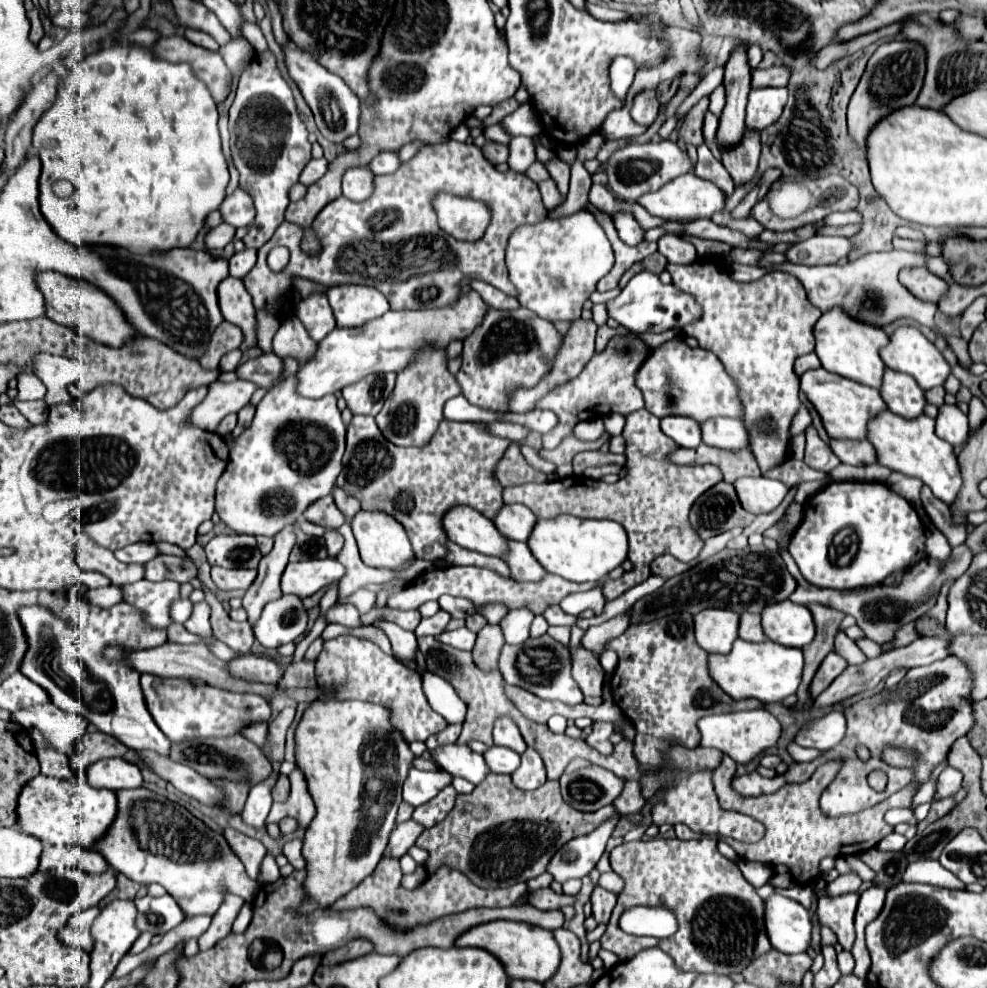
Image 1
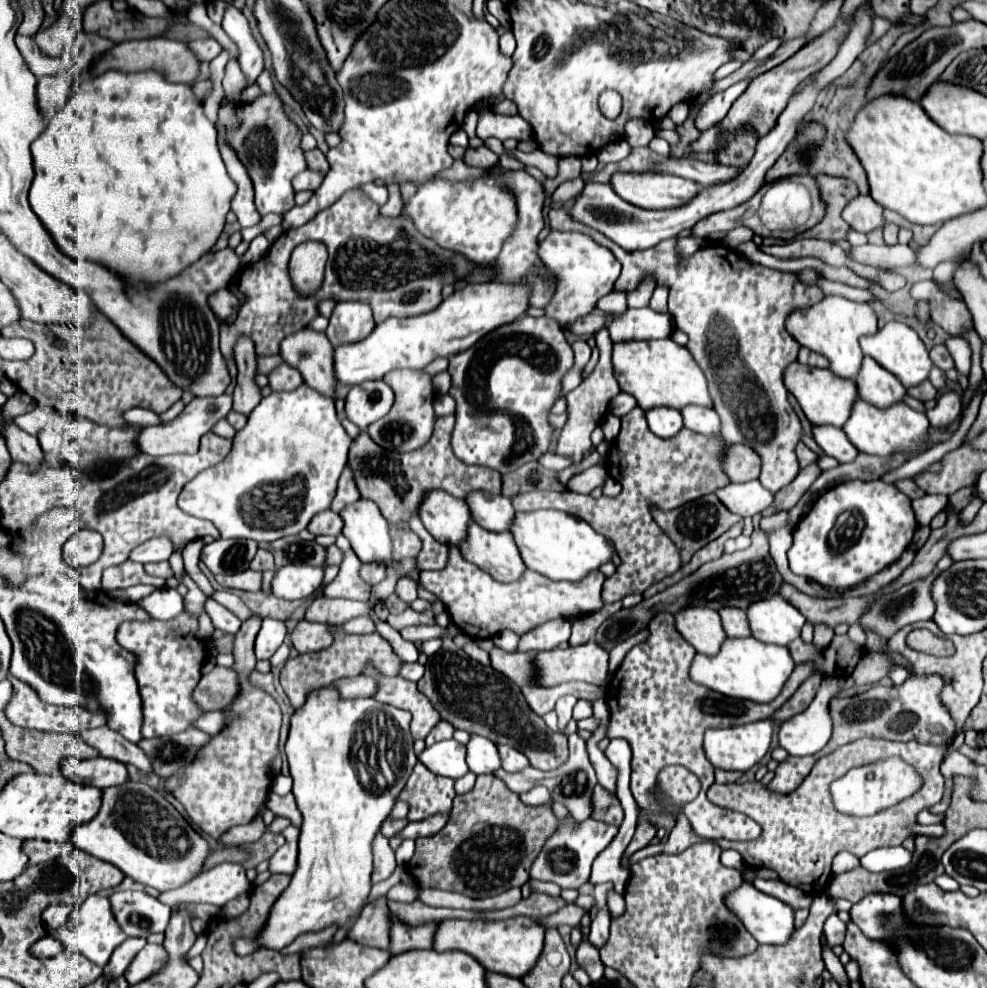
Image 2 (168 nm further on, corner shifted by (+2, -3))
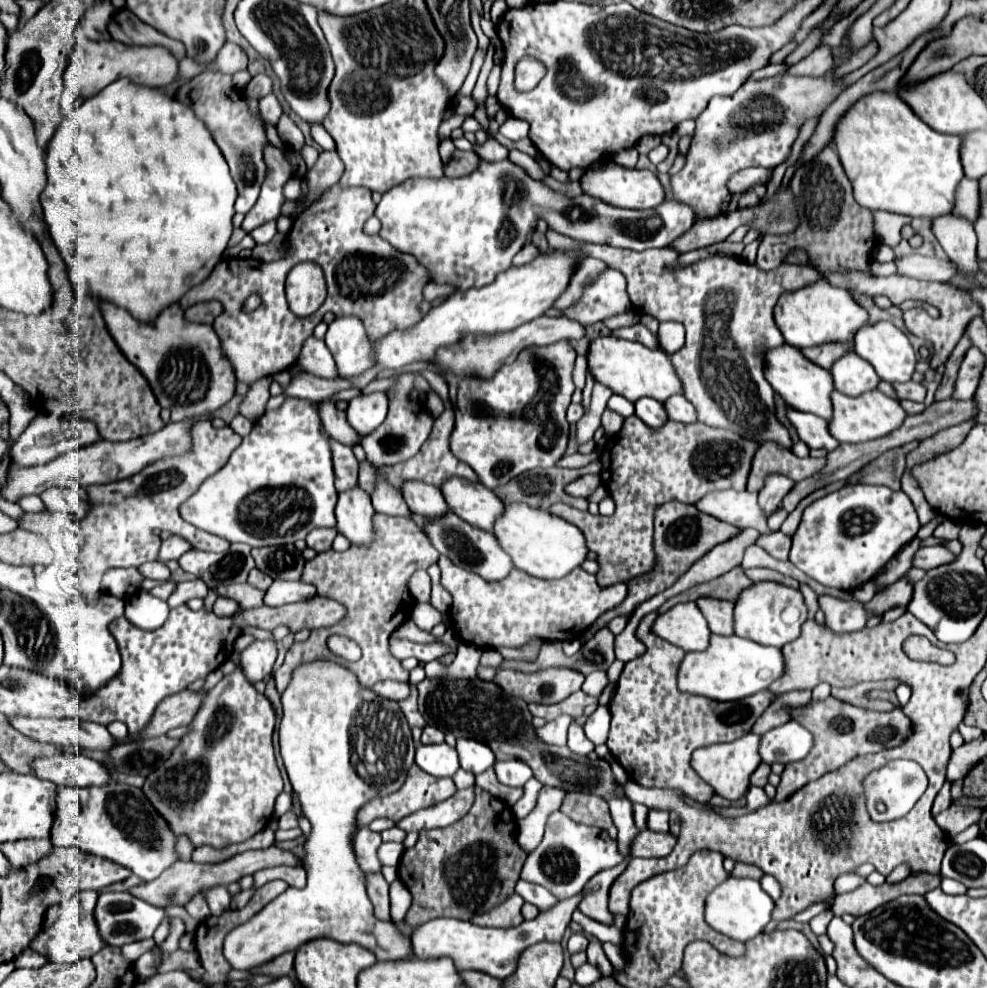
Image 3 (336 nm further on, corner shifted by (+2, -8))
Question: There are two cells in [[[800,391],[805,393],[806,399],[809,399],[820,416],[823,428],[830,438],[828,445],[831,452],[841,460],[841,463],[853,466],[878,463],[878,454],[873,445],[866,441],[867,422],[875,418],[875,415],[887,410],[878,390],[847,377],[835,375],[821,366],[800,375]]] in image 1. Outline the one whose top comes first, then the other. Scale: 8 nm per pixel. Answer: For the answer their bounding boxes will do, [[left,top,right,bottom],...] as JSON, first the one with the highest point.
[[800,366,887,440],[828,438,878,466]]

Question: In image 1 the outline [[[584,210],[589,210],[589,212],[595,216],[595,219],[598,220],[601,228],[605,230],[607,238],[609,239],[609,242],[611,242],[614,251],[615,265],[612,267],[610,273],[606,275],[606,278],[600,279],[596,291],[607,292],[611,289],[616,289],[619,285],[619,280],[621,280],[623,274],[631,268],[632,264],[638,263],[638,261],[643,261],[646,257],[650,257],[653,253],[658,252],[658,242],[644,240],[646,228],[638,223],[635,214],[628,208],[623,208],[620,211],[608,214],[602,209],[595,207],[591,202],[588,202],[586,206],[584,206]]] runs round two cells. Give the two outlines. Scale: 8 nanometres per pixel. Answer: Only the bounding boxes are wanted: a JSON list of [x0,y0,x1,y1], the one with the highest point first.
[[584,202,658,292],[610,208,646,246]]

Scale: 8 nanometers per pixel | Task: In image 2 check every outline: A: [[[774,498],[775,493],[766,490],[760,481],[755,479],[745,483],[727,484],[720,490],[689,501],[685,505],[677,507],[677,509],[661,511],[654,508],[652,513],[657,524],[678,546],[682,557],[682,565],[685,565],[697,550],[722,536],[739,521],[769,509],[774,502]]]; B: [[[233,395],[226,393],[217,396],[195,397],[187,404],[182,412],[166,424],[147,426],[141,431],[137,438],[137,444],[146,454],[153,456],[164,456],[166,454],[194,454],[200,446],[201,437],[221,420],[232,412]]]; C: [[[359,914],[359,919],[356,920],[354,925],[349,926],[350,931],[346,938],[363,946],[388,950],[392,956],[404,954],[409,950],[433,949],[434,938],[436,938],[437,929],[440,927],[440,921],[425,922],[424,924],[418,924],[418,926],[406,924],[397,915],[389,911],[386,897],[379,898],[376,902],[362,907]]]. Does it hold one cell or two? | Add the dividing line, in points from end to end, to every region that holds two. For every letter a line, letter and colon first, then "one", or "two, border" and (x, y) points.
A: two, border (713, 493), (733, 513), (736, 513), (742, 519)
B: one
C: two, border (390, 912), (386, 916), (389, 922), (388, 949)

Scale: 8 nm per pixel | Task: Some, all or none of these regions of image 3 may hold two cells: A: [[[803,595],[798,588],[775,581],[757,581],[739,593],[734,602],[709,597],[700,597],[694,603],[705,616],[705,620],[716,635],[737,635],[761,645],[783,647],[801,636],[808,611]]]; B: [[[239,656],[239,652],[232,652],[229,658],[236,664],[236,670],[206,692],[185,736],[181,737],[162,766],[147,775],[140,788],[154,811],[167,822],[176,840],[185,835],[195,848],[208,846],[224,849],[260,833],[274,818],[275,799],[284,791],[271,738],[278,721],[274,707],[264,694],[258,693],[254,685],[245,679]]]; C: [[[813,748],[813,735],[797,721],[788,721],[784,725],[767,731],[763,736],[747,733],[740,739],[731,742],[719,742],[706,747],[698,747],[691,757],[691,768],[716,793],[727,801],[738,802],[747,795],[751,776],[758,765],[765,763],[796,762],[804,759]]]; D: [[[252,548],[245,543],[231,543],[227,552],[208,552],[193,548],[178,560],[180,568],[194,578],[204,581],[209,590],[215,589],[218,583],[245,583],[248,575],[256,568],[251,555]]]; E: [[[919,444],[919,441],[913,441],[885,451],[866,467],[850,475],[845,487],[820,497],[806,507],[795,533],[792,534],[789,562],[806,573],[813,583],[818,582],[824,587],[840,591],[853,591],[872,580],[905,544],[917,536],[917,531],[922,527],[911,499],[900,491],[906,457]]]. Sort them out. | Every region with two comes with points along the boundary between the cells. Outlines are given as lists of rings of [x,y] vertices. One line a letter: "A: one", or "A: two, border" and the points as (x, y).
A: two, border (734, 602), (732, 624), (734, 633)
B: one
C: two, border (760, 736), (757, 742), (757, 754), (762, 762)
D: one
E: two, border (846, 485), (860, 483), (882, 484), (894, 490), (899, 490)

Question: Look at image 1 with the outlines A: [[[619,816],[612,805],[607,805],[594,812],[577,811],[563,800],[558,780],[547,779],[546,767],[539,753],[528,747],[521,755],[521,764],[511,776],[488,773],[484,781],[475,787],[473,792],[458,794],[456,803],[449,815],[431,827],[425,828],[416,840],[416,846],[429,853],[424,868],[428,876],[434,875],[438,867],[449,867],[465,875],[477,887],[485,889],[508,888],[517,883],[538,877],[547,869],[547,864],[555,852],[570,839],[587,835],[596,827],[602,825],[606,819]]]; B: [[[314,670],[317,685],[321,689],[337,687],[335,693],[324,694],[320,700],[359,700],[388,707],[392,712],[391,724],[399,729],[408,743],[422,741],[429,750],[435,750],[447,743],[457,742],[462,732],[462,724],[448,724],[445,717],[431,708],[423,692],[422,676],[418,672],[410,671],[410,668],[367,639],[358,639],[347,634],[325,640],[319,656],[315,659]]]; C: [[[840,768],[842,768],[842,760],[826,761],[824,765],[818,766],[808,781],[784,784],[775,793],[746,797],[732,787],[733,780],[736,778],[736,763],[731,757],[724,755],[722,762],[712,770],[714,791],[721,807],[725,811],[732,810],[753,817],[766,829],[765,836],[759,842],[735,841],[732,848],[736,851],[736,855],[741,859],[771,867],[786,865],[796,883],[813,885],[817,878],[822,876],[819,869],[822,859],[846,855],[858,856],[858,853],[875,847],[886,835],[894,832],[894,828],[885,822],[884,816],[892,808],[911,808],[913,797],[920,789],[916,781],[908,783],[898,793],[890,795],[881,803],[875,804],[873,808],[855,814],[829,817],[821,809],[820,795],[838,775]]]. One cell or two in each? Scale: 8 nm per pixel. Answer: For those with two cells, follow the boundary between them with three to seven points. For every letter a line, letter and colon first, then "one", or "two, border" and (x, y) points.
A: two, border (511, 776), (510, 779), (522, 789), (536, 788), (547, 779)
B: two, border (447, 723), (441, 730), (434, 732), (423, 741)
C: one

